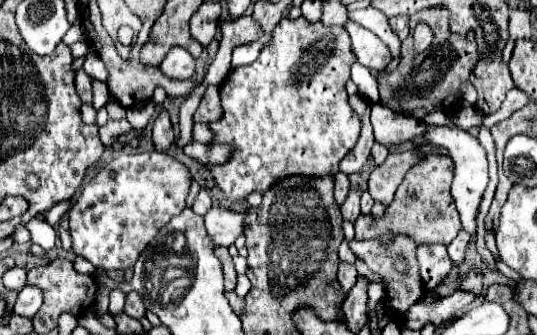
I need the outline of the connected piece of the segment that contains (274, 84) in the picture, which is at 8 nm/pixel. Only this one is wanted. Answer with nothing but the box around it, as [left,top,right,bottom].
[209,16,361,202]

